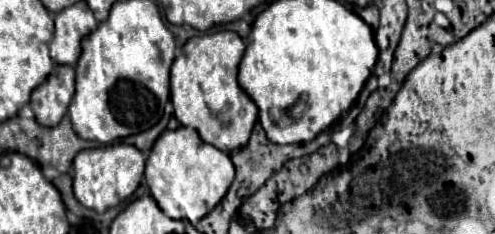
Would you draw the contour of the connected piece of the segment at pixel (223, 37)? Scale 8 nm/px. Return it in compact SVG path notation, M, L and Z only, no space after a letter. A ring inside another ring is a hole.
M217 31L189 39L171 67L171 103L175 119L183 127L197 129L203 143L215 145L225 153L245 147L257 123L259 109L237 81L243 53L245 43L235 31Z

